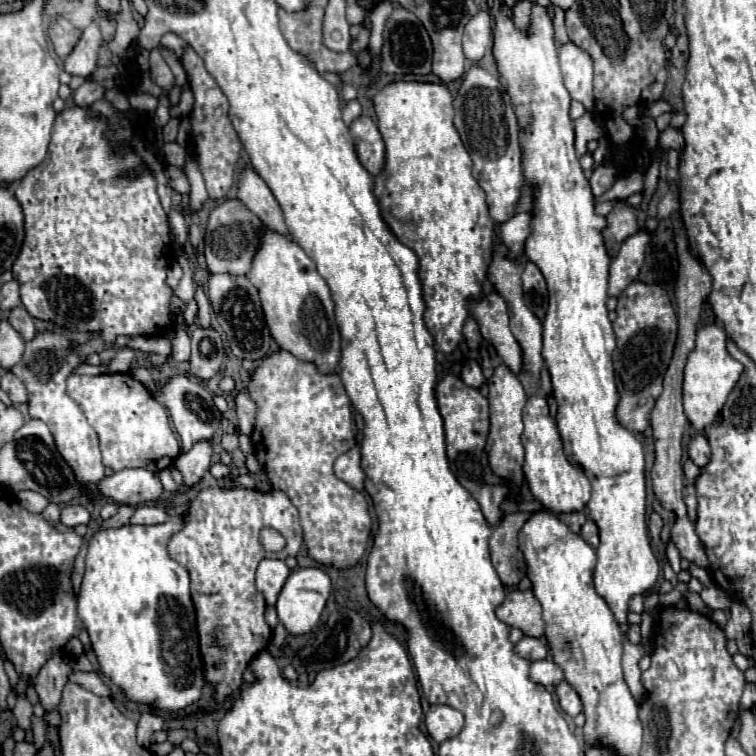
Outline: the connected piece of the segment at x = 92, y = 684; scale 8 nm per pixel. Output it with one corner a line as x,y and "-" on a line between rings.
71,671
69,673
69,681
79,683
81,687
85,687
91,693
97,693
97,695
109,695
111,693
109,687
101,681
101,677
95,671
89,671
89,673
85,673
85,671

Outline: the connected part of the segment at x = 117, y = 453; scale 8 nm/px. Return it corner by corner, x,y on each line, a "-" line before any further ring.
101,373
93,377
71,375
67,379
67,395
77,401
91,427
97,431
105,467
115,471
125,467
143,467
159,473
171,467
181,453
165,407
129,373

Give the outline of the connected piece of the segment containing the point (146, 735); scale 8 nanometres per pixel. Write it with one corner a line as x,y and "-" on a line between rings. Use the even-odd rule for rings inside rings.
151,713
143,715
143,719
141,719
139,725
137,725
137,743
139,743
143,749
149,749
149,739
151,739
151,735
153,735
157,729
163,727
163,719
161,719
161,717
157,717
157,715
155,715
155,719
151,719
151,717
153,717

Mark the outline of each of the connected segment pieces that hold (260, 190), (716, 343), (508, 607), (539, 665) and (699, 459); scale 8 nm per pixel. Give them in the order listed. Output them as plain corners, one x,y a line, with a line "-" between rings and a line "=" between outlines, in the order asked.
245,169
245,171
239,175
237,199
239,199
241,203
245,203
247,209
253,209
253,213
257,213
257,217
261,217
261,221
263,221
265,225
269,225
269,227
275,229
277,233
289,235
277,199
273,197
271,189
269,189
267,183
257,175
255,169
=
707,325
707,327
699,329
697,331
697,345
695,345
693,353
689,355
687,365
685,365
683,409
685,409
689,423
697,431
703,431
721,413
721,409
727,401
727,395
731,393
731,389
735,387
735,383
743,371
743,365
729,355
725,341
727,341
727,335
717,325
=
515,589
507,593
503,605
497,609
497,617
511,627
519,627
529,637
543,637
545,623
541,621
541,603
531,591
=
541,659
541,661
531,663
531,679
545,687
547,685
555,687
557,683
561,683
565,679
565,675
561,673
561,667
555,665
551,659
=
697,435
695,439
691,439
689,443
689,457
703,469
709,463
711,457
711,447
707,443
707,439
703,435

